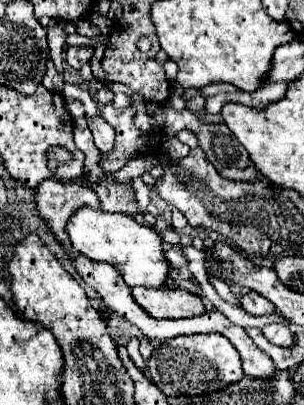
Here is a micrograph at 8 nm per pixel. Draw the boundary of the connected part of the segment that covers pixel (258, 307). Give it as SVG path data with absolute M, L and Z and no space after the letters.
M248 292L240 298L240 306L252 314L252 316L264 316L264 314L272 314L276 308L272 306L270 300L266 300L264 296L256 294L256 292Z

